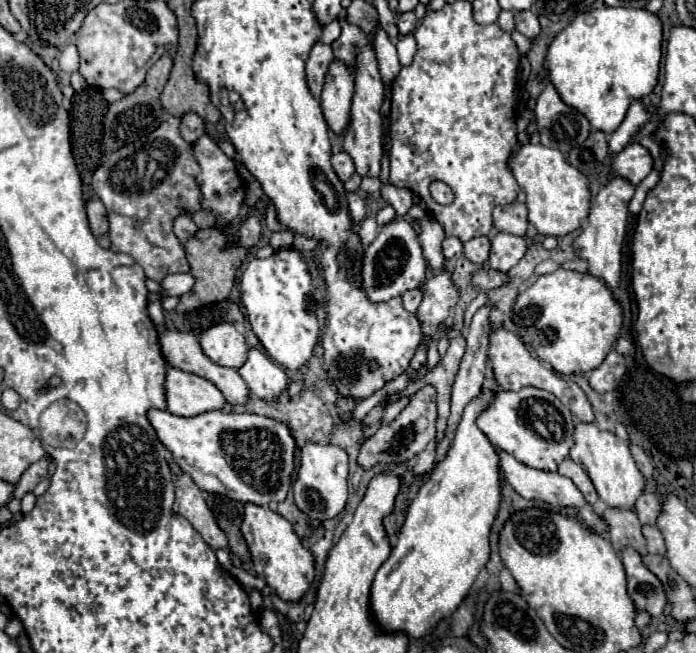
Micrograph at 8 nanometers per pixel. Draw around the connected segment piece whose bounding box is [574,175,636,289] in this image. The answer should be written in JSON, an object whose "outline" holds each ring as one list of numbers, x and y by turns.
{"outline":[[616,175,612,177,594,197,592,207,590,207,590,215,588,215,588,225,586,229,580,233,580,237,574,241,574,251,576,255,584,257,590,265,590,273,598,279,604,279,606,285,610,289,618,287,620,281,620,261,622,261,622,241,624,241,624,233,626,233,626,221,628,221,628,203,634,197,634,185]]}

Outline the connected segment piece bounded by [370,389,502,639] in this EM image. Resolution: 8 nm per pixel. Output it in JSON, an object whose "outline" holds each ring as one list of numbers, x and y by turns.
{"outline":[[496,389,482,391,476,399,468,403,464,415,454,431,454,439,446,457,432,469,426,483,420,485,414,501,408,507,404,527,398,535,398,545,392,549,392,555,384,561,376,579,372,583,370,607,372,615,384,631,404,631,408,637,424,637,440,619,452,615,456,607,468,595,476,575,490,559,490,529,498,517,500,501,502,501,502,471,500,457,488,437,478,429,478,415,492,405]]}

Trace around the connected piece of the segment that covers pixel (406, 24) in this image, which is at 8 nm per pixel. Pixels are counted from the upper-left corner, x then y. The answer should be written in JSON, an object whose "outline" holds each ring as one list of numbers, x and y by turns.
{"outline":[[402,13,402,15,398,17,398,29,400,29,400,35,412,33,412,31,416,29,416,25,418,25,418,19,416,19,414,13]]}

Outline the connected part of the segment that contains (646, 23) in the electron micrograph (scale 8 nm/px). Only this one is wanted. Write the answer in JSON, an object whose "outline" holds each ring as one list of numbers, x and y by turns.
{"outline":[[598,7,580,13,548,47,550,81,562,101,578,109,594,129,612,133,624,121,632,99,644,99,658,83,662,21,646,9]]}

